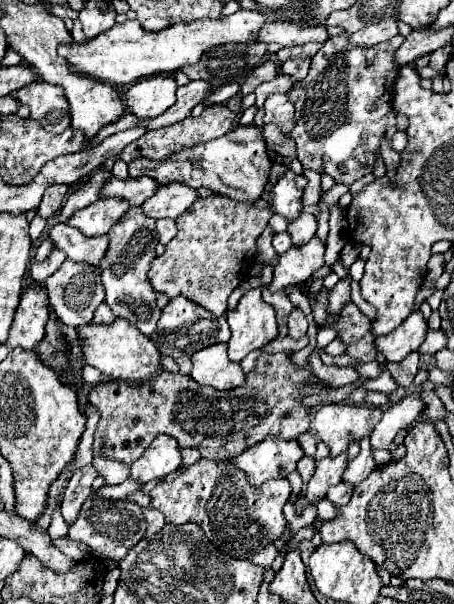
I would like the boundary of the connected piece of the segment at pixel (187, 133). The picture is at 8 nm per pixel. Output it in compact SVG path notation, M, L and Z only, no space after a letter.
M215 104L215 106L205 106L203 114L199 118L193 118L193 116L187 116L183 122L177 122L173 126L167 126L167 128L161 128L161 130L149 130L145 132L145 136L141 136L139 140L135 140L133 144L125 146L123 152L121 152L121 158L125 162L131 162L135 158L149 158L149 160L163 160L167 158L169 154L173 152L179 152L183 148L191 148L195 144L201 144L201 142L209 142L213 138L219 138L223 134L229 132L231 124L235 120L235 114L225 106L225 104Z

